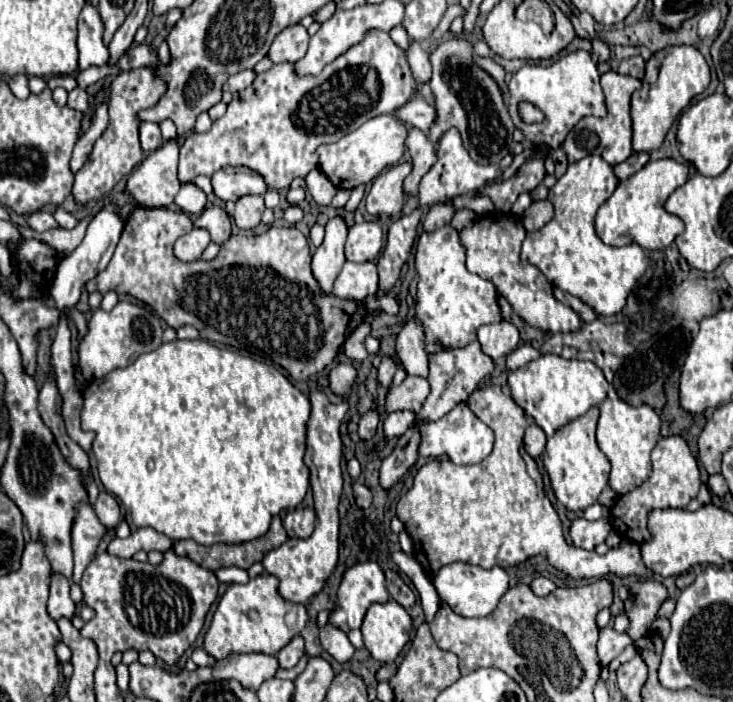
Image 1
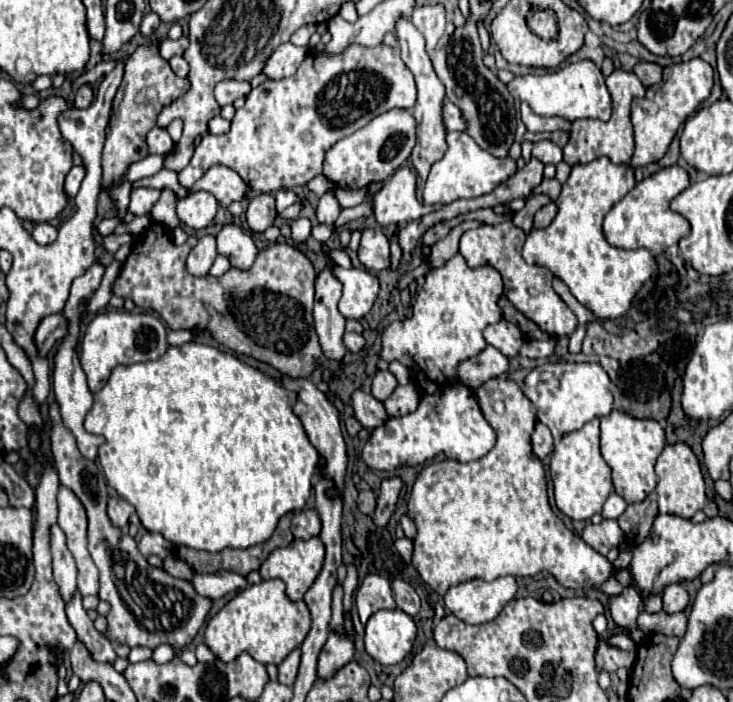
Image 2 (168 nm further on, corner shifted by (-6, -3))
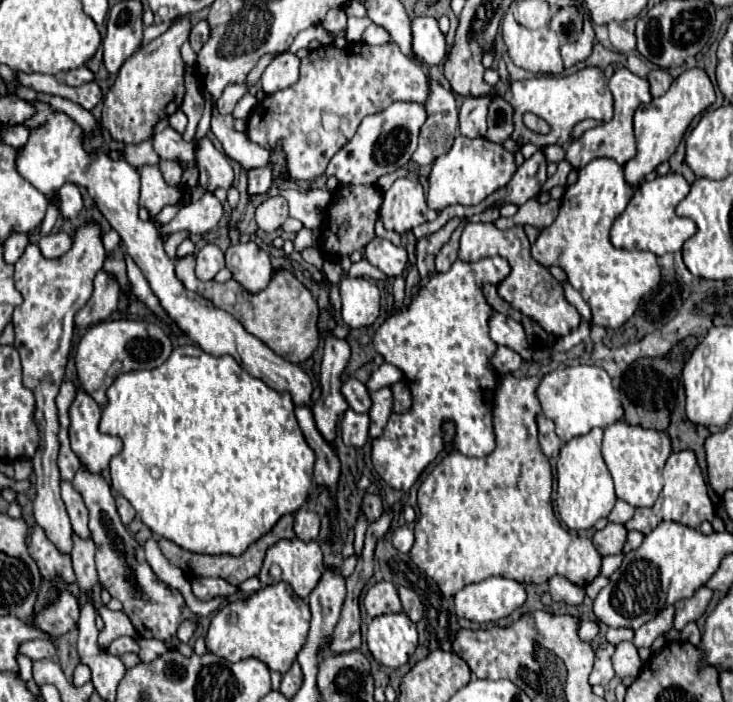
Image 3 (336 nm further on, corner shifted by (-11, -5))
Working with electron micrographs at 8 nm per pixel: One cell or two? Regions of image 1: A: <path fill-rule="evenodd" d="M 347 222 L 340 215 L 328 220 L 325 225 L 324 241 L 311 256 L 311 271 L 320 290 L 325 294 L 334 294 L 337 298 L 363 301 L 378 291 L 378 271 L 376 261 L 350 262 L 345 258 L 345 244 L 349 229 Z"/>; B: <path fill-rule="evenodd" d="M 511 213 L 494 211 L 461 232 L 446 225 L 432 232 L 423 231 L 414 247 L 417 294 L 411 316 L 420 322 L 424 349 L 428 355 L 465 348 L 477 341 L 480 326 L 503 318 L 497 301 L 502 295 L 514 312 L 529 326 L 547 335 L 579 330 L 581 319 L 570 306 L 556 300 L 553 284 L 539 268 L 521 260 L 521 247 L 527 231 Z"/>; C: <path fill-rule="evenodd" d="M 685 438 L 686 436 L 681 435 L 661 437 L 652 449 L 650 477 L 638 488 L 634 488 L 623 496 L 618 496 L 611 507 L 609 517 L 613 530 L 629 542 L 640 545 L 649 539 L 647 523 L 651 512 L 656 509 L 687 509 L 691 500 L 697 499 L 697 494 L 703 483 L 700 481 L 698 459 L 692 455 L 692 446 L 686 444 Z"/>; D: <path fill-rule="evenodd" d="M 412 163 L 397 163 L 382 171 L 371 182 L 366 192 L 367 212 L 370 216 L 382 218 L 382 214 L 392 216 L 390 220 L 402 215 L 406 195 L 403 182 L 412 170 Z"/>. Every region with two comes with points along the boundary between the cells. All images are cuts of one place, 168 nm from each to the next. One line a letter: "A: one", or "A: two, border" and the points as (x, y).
A: two, border (347, 261), (342, 265), (335, 277), (331, 293)
B: two, border (459, 233), (459, 242), (464, 250), (465, 267), (473, 273), (488, 279), (499, 294)
C: one
D: one

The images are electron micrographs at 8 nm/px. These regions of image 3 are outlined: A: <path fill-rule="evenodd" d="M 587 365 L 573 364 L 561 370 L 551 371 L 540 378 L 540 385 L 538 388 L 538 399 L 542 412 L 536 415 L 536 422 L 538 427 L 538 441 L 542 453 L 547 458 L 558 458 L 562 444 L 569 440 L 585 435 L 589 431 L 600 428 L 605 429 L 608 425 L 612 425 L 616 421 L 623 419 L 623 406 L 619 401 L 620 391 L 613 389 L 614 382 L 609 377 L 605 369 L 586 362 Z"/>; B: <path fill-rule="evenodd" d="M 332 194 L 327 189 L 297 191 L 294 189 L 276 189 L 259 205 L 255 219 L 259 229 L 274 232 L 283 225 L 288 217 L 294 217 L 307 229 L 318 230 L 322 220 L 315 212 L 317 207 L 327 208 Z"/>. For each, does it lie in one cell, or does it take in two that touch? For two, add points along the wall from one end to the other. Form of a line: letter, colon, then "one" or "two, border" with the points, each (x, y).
A: two, border (542, 411), (554, 425), (556, 435), (562, 443)
B: two, border (273, 195), (281, 195), (286, 200), (290, 216)

